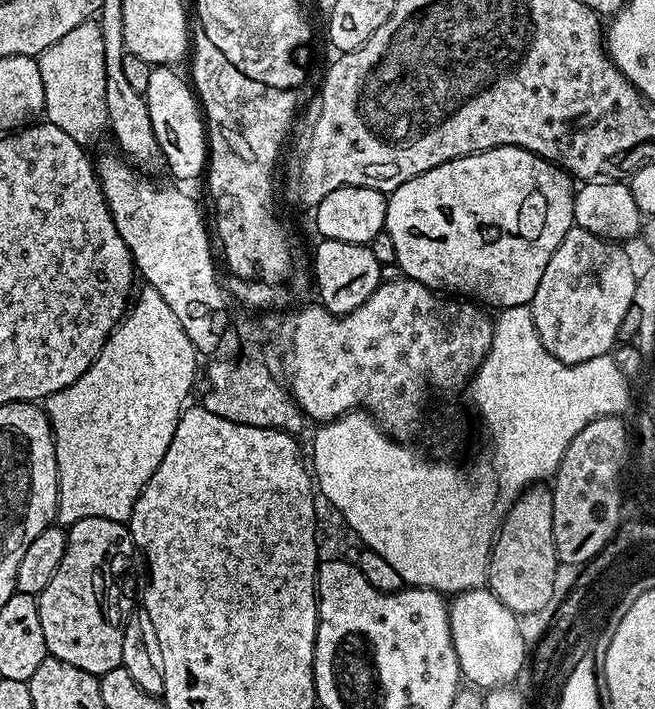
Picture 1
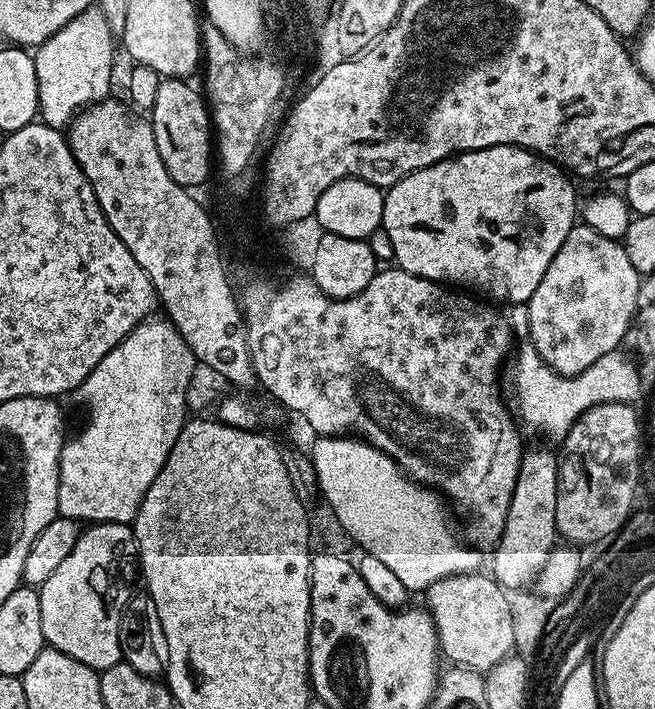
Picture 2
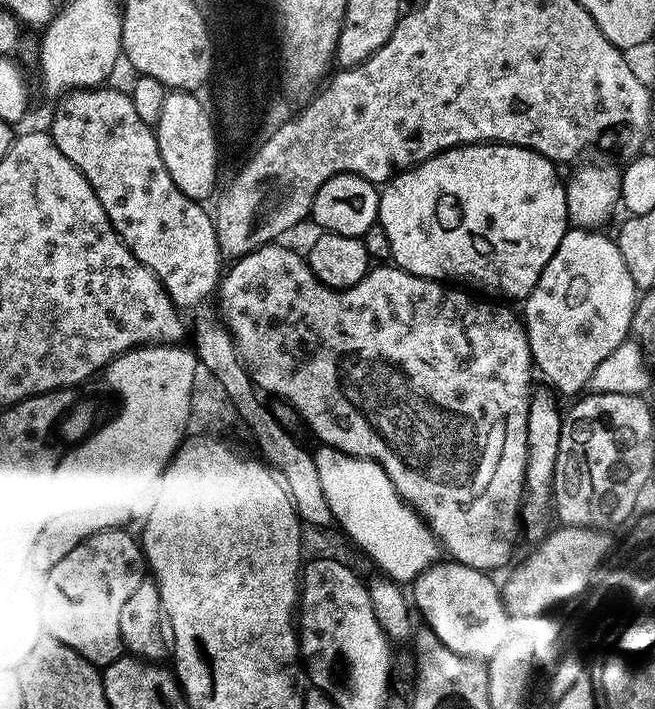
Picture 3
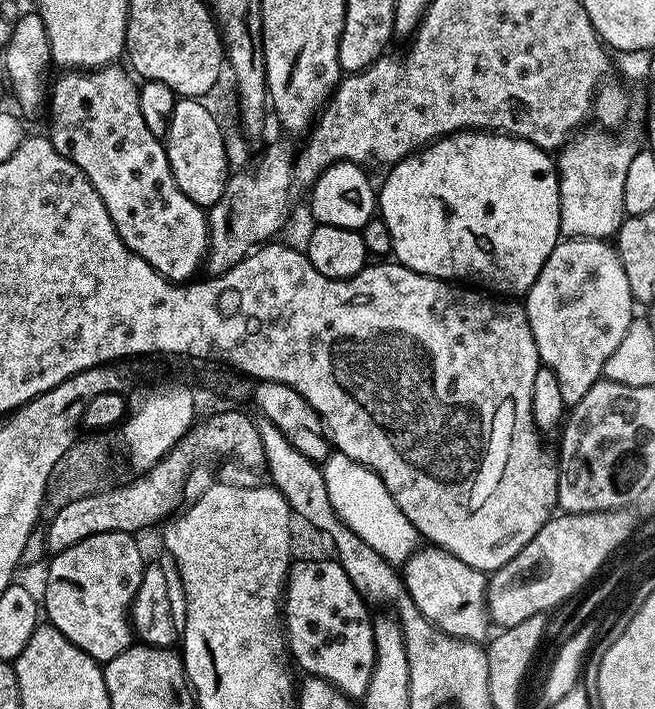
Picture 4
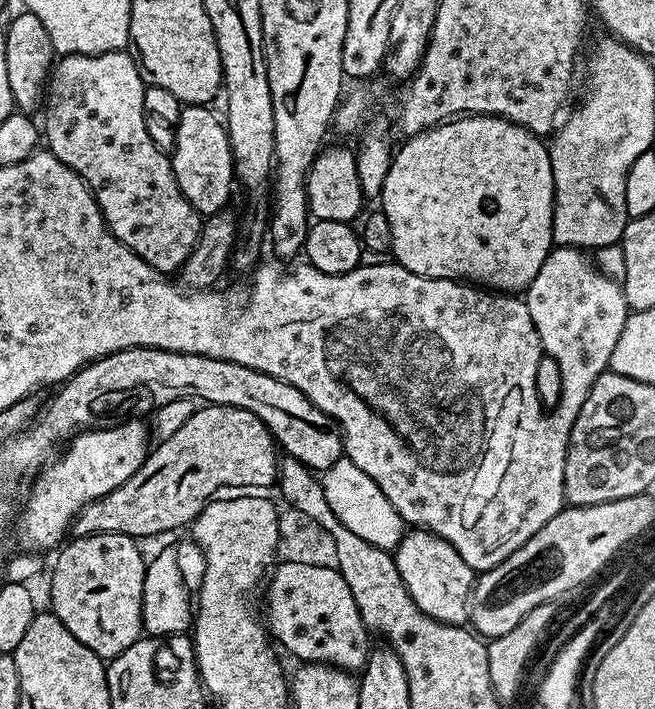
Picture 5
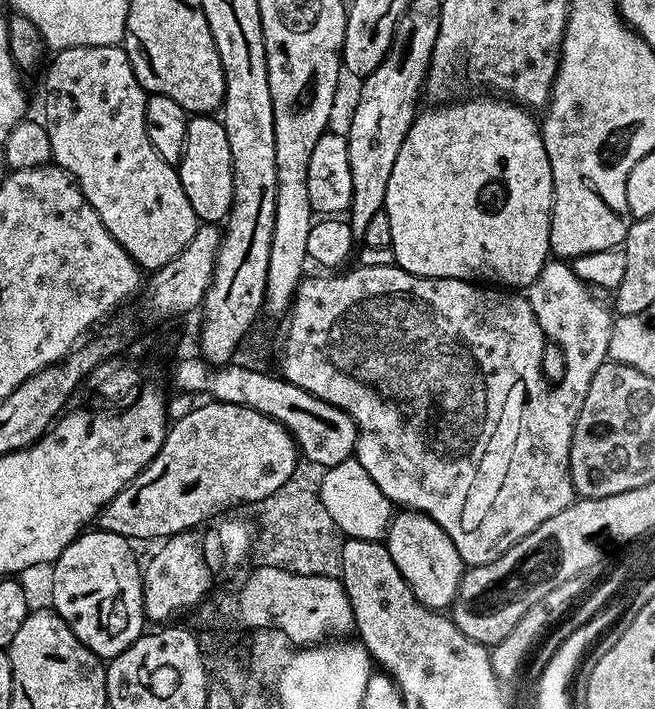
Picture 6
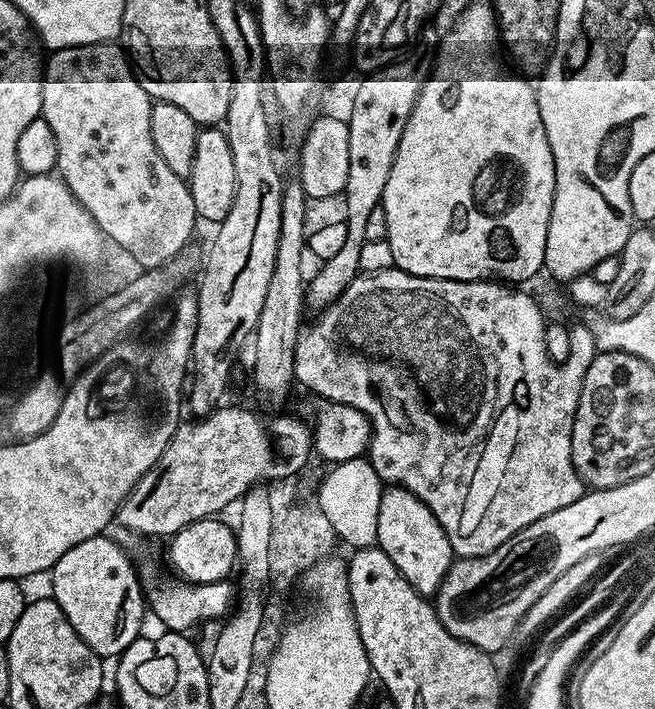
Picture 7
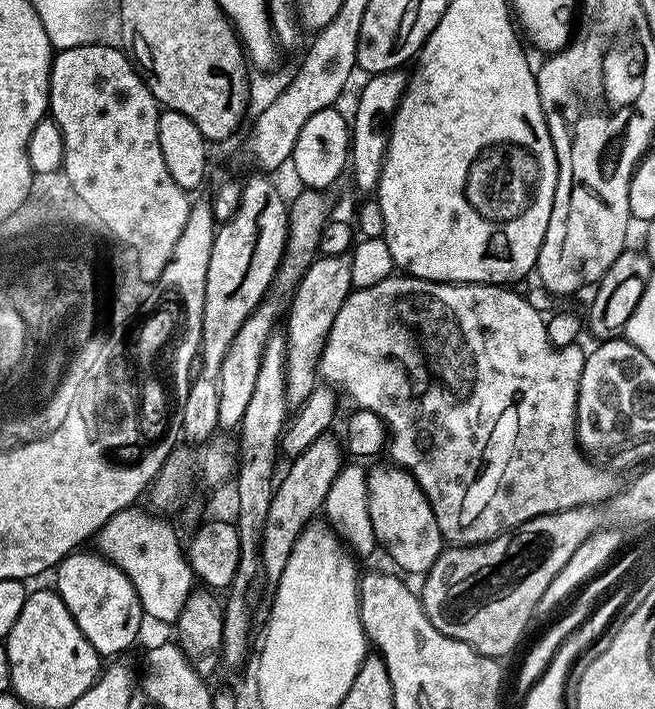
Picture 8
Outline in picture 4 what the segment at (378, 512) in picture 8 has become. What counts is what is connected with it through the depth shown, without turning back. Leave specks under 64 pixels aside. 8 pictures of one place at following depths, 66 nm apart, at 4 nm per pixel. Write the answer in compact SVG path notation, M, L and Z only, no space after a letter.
M424 546L402 565L402 575L410 598L414 598L414 606L418 606L438 630L459 640L484 642L489 639L488 576L485 573L466 566L466 562L446 550Z

